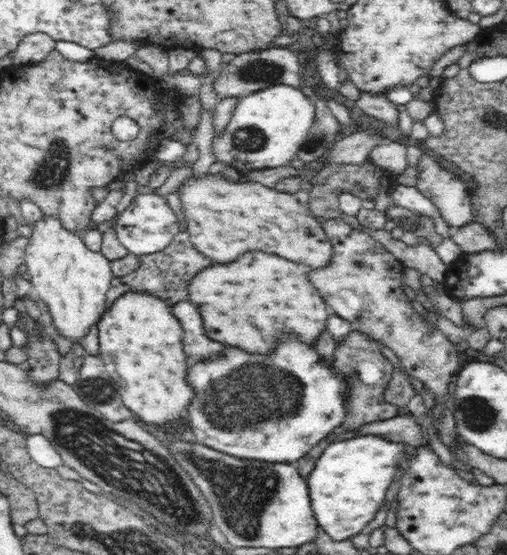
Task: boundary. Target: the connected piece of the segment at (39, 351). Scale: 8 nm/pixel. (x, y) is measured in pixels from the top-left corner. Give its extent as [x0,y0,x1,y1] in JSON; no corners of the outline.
[21,337,59,384]

